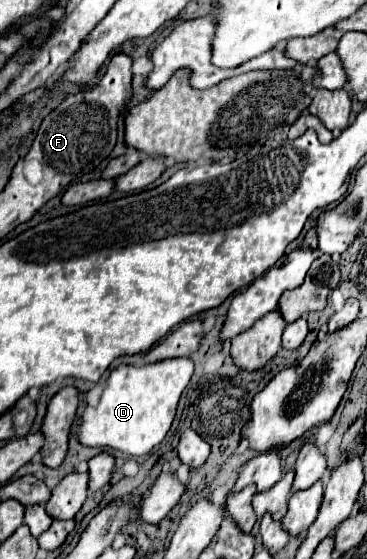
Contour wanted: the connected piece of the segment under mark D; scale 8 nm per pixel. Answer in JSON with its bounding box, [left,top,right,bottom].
[75,358,193,456]

